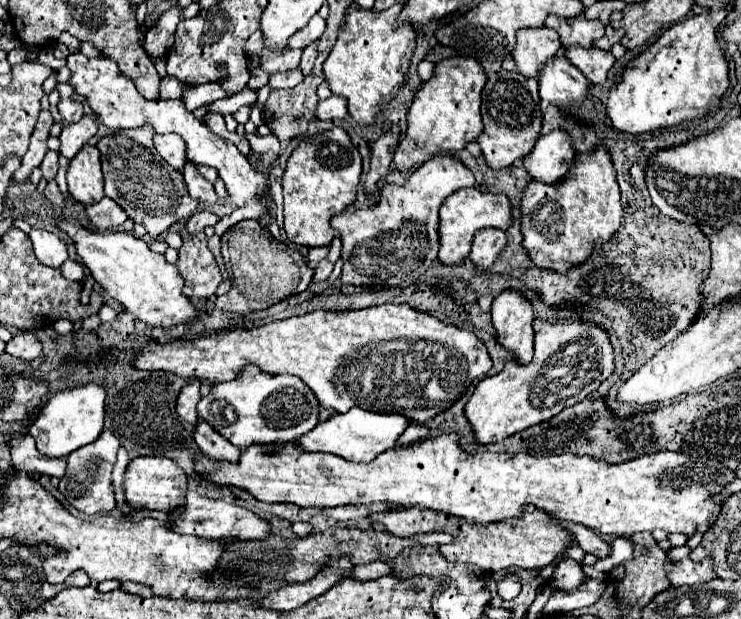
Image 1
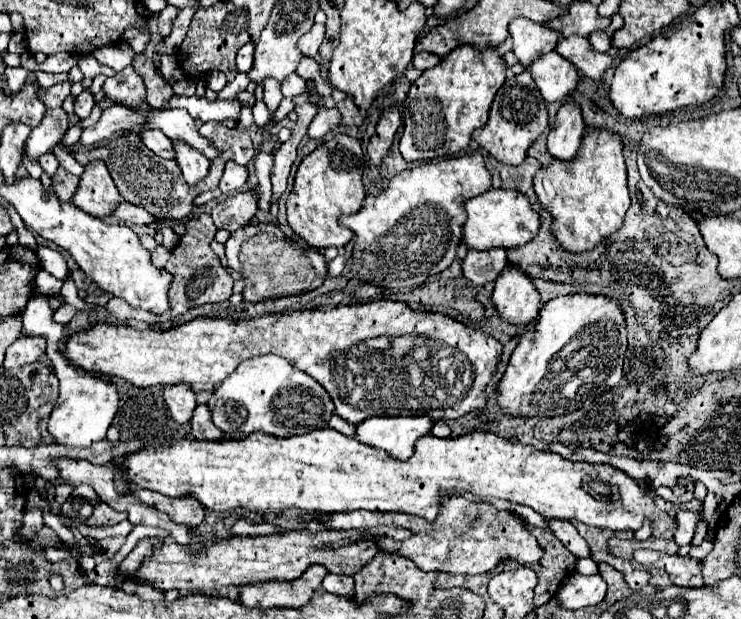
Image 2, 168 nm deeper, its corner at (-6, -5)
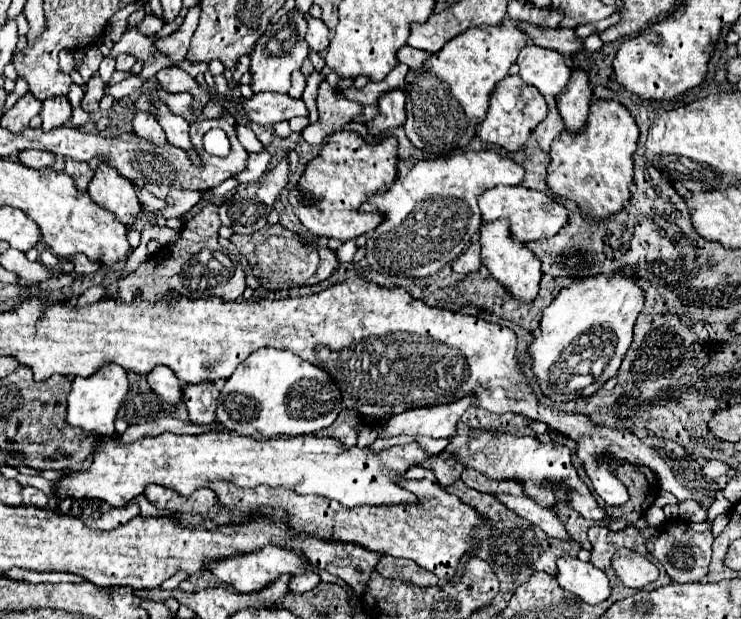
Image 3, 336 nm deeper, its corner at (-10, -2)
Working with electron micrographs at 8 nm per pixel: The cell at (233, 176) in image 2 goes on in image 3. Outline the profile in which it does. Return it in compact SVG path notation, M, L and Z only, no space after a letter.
M262 149L260 153L250 153L250 157L248 157L248 167L246 167L242 173L238 173L236 179L240 181L240 185L256 183L256 181L264 175L264 171L268 169L268 163L270 163L270 161L272 161L272 155L270 155L266 149Z

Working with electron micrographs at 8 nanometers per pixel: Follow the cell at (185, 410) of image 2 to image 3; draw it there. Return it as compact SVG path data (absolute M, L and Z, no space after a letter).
M158 365L156 369L152 369L152 373L146 375L146 381L152 387L152 391L158 393L170 405L176 405L182 401L182 389L180 389L180 383L176 381L176 375L172 373L172 369Z

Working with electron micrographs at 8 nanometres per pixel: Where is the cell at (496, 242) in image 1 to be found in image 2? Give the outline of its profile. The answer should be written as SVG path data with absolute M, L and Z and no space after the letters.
M492 248L484 252L468 250L462 262L462 270L470 282L486 284L486 282L496 282L496 278L500 276L506 264L508 264L508 258L504 248Z

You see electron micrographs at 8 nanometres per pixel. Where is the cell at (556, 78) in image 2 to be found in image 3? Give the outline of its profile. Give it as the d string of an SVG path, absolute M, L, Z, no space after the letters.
M528 43L518 59L516 59L520 71L518 75L522 77L524 83L534 85L542 95L558 95L568 79L572 69L566 65L564 55L538 47L534 43Z

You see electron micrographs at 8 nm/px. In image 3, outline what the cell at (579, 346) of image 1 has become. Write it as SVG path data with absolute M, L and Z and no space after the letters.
M624 267L614 273L600 273L576 279L570 287L558 293L552 305L544 309L540 333L530 345L530 355L534 357L534 375L538 377L540 389L548 389L548 393L560 393L560 385L566 385L572 373L590 373L596 381L606 381L618 373L624 353L632 343L636 317L644 305L644 291L636 283L634 269L636 267Z

